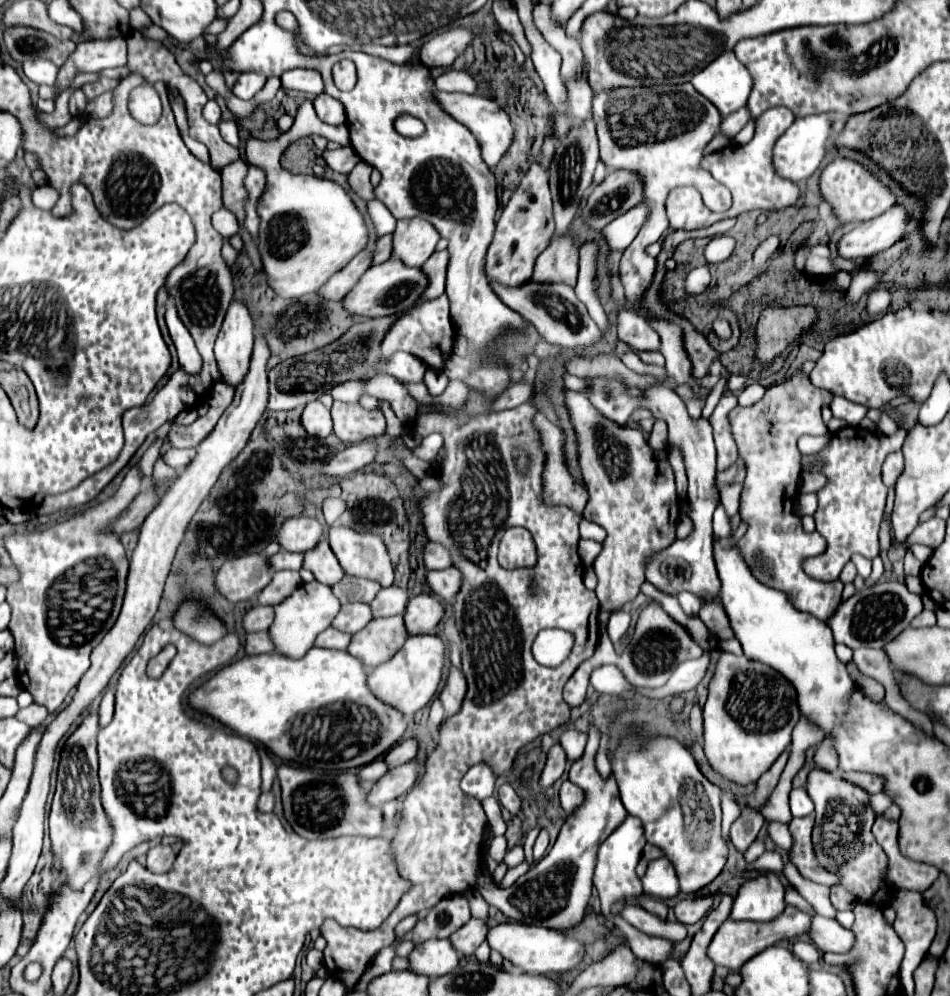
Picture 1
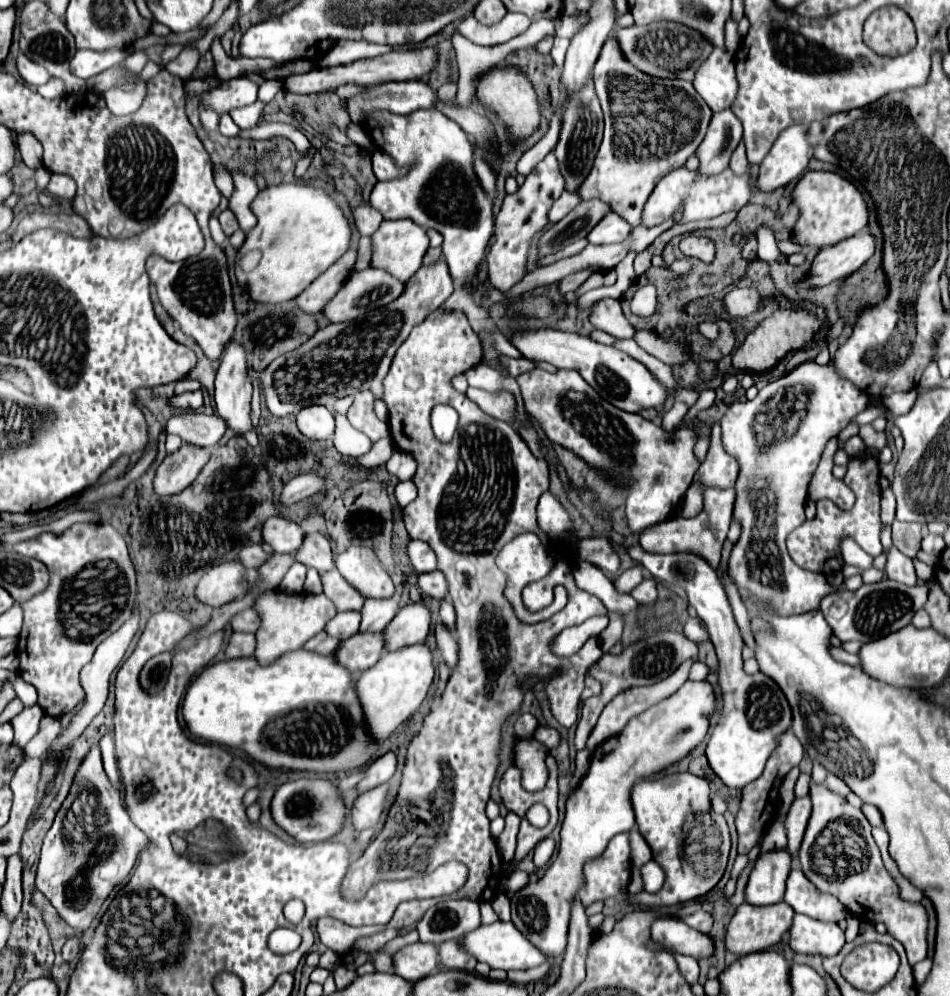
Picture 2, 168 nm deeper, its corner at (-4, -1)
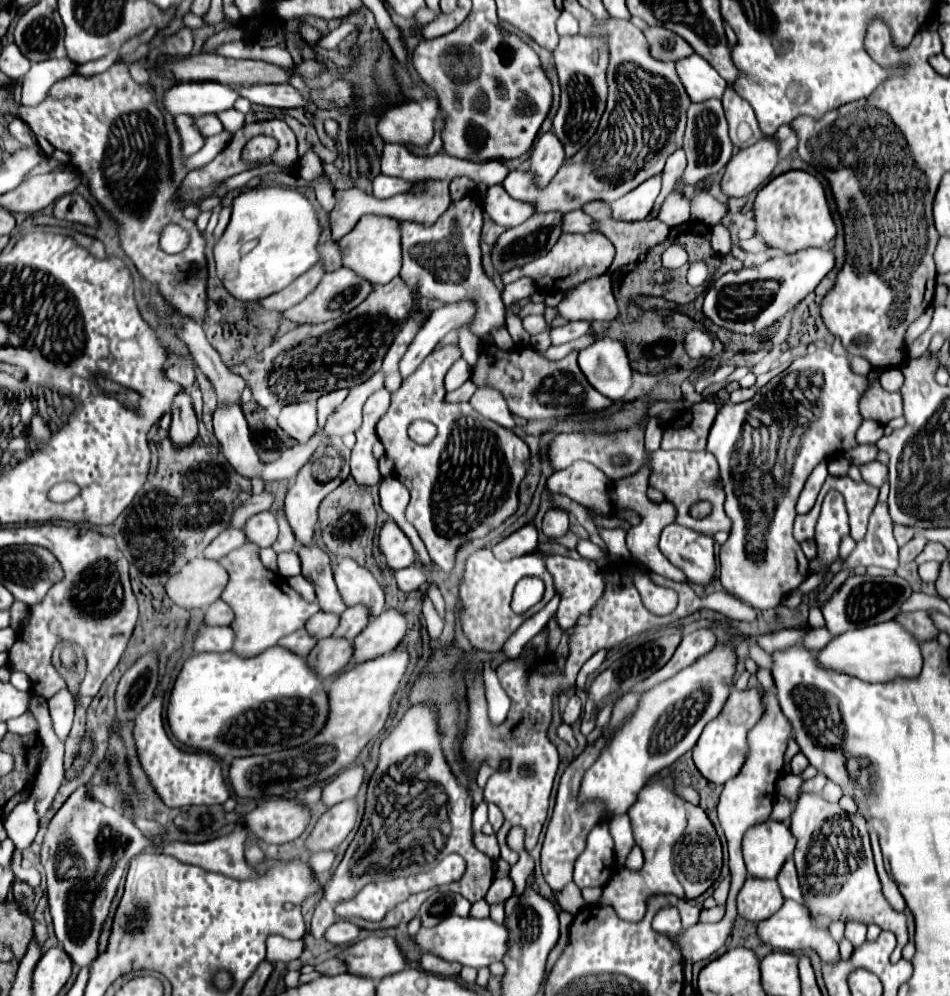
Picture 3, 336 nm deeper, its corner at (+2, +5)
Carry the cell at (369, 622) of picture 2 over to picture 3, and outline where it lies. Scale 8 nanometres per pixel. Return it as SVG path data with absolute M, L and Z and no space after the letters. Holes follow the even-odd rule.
M354 605L348 607L342 615L340 615L340 627L336 629L336 635L346 637L346 639L354 639L360 631L364 631L364 627L370 623L370 611L364 605Z

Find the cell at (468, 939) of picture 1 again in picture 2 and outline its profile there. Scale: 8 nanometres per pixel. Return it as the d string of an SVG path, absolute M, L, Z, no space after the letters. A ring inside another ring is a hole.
M456 941L442 943L438 947L438 957L440 957L442 967L454 969L454 971L474 971L474 965L476 965L476 959L462 953Z

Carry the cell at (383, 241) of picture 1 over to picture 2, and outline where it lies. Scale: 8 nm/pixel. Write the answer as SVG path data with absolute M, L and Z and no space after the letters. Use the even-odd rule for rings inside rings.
M360 237L360 241L358 241L358 261L354 263L354 271L362 271L362 269L370 267L370 255L372 255L370 237Z

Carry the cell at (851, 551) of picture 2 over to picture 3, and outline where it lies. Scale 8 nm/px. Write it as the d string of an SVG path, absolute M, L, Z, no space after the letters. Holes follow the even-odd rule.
M828 491L822 503L822 513L816 525L816 545L818 545L818 557L812 563L812 573L820 571L822 567L828 567L840 551L842 539L850 535L848 525L848 513L844 507L844 499L836 491Z

